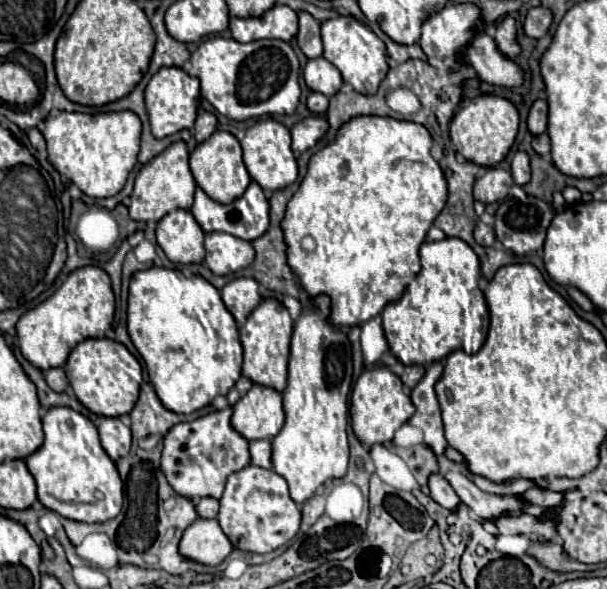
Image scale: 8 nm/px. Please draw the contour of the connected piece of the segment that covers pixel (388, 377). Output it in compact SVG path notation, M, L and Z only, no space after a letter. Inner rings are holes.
M384 365L366 369L354 383L350 397L350 423L352 431L362 445L372 447L374 443L390 443L394 431L404 425L414 415L414 405L406 393L402 393L402 381L398 375L390 373Z

